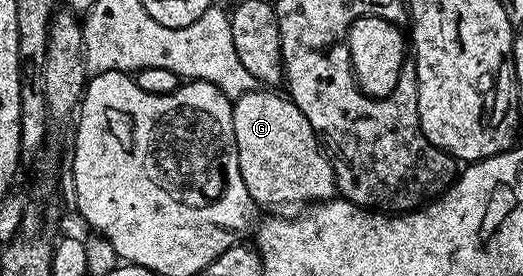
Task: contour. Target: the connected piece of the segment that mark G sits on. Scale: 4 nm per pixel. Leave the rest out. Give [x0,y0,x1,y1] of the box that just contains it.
[229,87,336,206]

